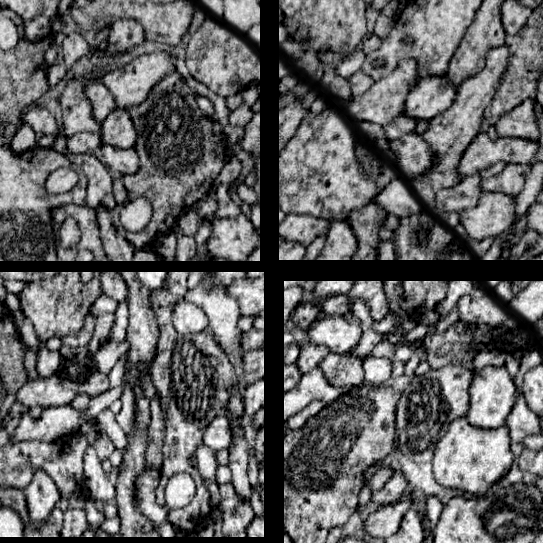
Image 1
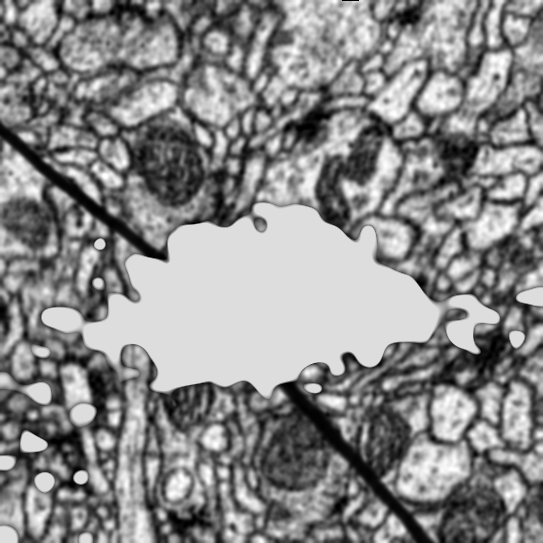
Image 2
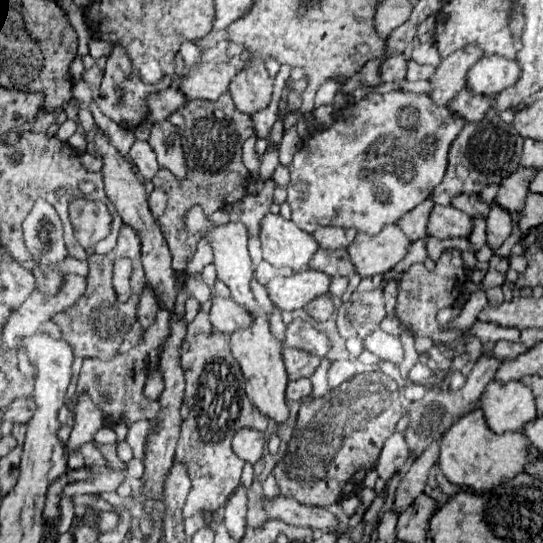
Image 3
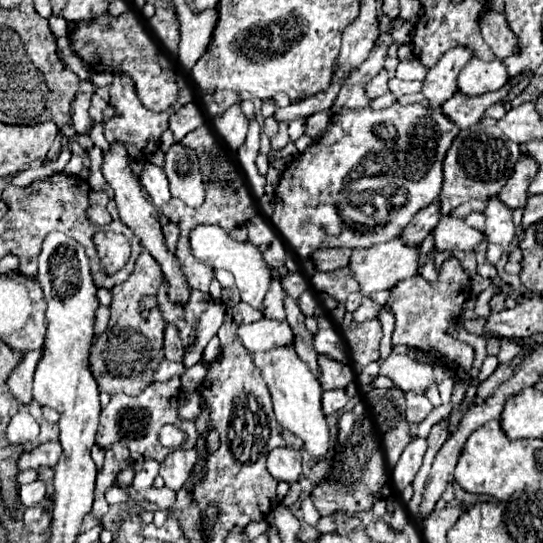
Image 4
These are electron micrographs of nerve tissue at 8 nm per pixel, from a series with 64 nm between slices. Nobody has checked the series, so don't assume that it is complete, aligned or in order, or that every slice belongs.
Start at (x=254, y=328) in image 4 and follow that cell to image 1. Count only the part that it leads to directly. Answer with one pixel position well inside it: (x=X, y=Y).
(x=189, y=319)

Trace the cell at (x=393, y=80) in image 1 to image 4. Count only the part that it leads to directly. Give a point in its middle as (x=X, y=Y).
(x=440, y=82)

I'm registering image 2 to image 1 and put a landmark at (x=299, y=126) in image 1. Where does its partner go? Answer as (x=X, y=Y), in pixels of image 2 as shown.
(x=272, y=164)

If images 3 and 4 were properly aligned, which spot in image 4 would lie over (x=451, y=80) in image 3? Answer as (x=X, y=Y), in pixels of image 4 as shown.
(x=432, y=93)

